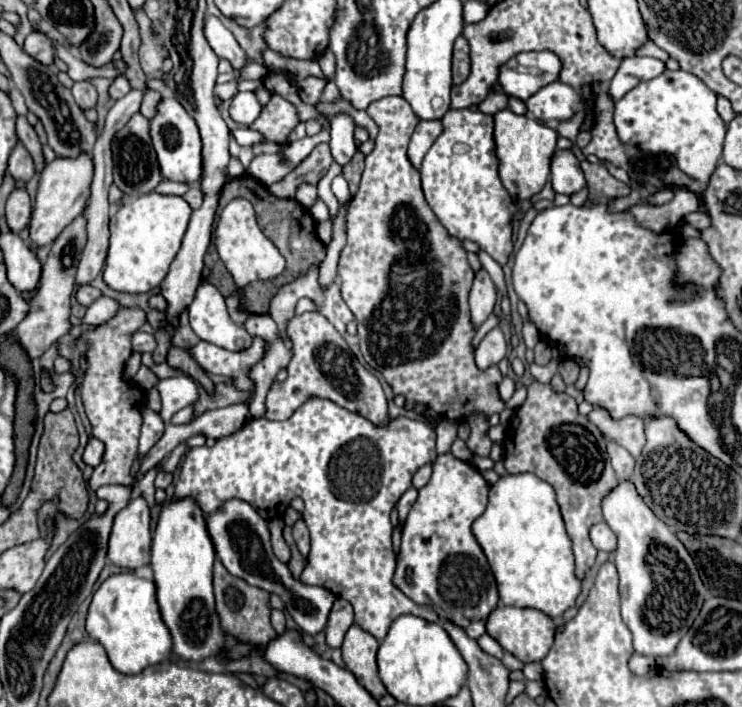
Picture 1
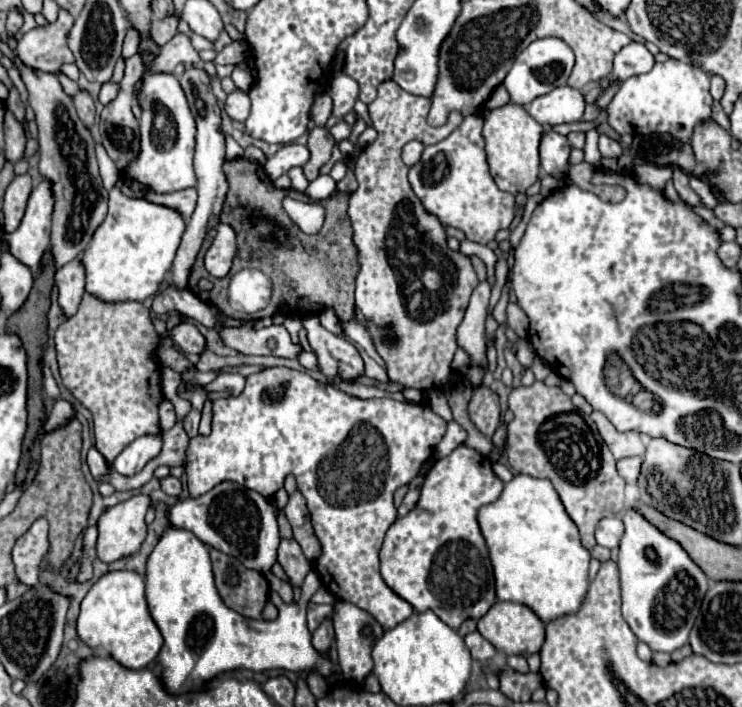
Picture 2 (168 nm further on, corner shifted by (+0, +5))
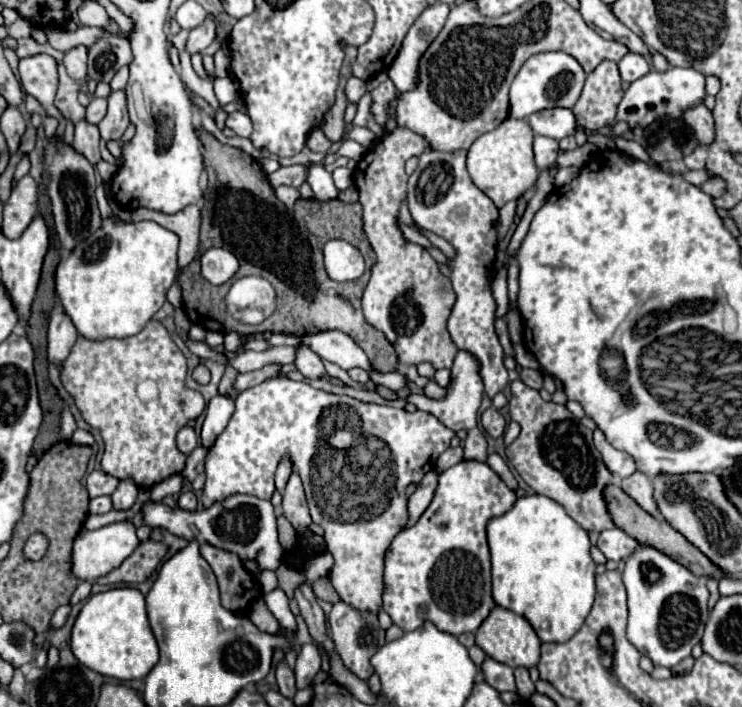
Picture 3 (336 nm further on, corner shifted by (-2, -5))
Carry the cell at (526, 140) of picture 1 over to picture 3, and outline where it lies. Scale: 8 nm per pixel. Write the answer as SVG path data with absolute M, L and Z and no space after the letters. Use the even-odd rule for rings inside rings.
M507 118L499 128L479 136L467 150L467 170L473 184L483 190L497 208L503 208L509 200L517 200L527 188L531 188L539 176L531 156L533 130L525 120Z

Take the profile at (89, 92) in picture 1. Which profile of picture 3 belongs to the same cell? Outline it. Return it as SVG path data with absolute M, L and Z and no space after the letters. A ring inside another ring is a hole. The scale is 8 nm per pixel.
M79 122L75 126L75 140L73 140L73 148L75 152L79 152L81 156L85 156L93 166L101 160L101 152L99 152L99 130L97 126L89 124L89 122Z

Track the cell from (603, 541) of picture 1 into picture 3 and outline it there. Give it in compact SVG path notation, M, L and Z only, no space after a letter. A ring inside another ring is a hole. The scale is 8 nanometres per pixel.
M611 528L611 530L603 530L599 534L597 548L605 554L605 558L619 562L619 560L625 560L627 556L631 556L635 552L637 542L631 536L627 536L623 530Z

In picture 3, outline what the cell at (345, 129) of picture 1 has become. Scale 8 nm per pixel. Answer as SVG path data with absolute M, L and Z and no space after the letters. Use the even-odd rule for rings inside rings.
M351 76L349 82L347 82L347 88L345 88L345 94L349 98L349 102L359 102L359 98L365 94L365 82L357 76Z

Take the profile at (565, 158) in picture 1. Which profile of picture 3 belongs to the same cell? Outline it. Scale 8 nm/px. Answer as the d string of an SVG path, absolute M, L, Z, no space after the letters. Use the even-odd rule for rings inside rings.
M535 136L533 140L533 154L535 154L535 164L539 170L549 168L557 154L559 154L559 144L547 136Z

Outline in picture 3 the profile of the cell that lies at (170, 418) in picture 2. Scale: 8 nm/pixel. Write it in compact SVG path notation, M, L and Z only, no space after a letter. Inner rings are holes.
M183 428L179 434L177 434L177 446L179 446L179 450L183 452L183 454L191 454L193 450L195 450L195 446L197 446L197 436L195 436L195 432L193 432L193 428Z

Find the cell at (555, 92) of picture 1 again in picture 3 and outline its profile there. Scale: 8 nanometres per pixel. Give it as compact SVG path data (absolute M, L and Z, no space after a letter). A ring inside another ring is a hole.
M553 108L553 110L543 110L535 112L527 118L527 124L533 128L535 134L561 140L565 136L575 134L575 116L567 108Z

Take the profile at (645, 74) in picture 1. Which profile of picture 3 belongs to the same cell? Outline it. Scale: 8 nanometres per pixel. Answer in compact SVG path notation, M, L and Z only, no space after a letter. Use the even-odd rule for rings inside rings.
M629 52L619 60L619 72L625 82L635 82L637 78L645 76L649 70L651 70L649 62L643 60L643 56L639 56L639 54Z

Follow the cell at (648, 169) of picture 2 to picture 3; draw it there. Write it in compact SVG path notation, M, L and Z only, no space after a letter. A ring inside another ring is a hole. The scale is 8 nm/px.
M699 170L699 171L686 171L683 173L683 177L685 180L687 180L689 183L700 186L704 182L710 179L710 176L707 171L705 170Z

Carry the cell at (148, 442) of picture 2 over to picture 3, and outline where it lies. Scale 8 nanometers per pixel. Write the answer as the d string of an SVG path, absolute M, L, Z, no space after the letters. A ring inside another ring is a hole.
M121 480L113 498L113 510L129 510L137 502L137 488L131 484L131 480Z

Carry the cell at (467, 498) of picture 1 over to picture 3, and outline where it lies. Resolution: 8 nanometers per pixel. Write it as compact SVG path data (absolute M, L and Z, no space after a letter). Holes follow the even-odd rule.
M461 460L449 470L441 472L435 498L415 526L399 532L385 554L385 592L383 610L391 616L393 624L411 632L425 620L433 622L441 632L459 636L463 632L475 632L489 616L495 602L491 598L491 562L487 546L487 522L503 516L513 508L517 496L507 484L483 462Z

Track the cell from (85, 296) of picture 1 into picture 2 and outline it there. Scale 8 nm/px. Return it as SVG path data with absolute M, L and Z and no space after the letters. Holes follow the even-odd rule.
M89 292L83 294L77 314L67 318L55 334L57 360L63 384L93 414L95 446L109 464L113 464L115 458L125 450L125 446L131 444L137 436L161 432L157 406L163 392L159 384L159 366L153 360L157 342L159 334L153 330L149 310L141 302L103 302Z

